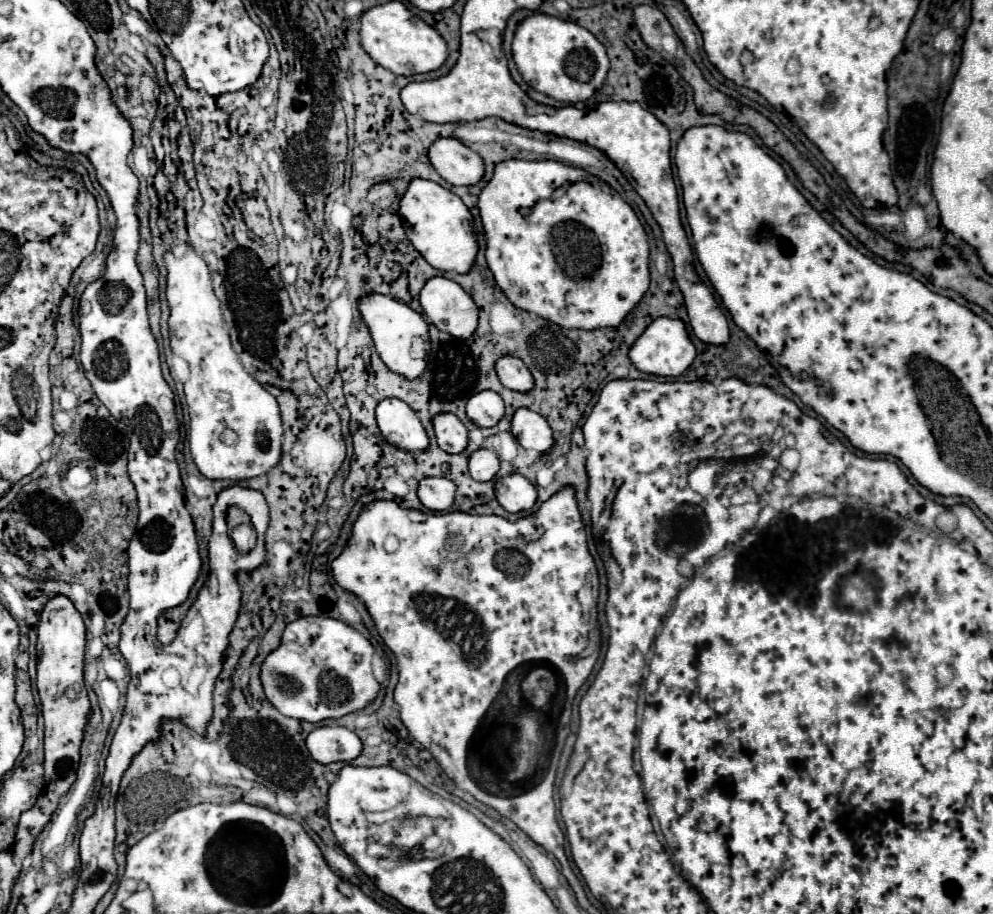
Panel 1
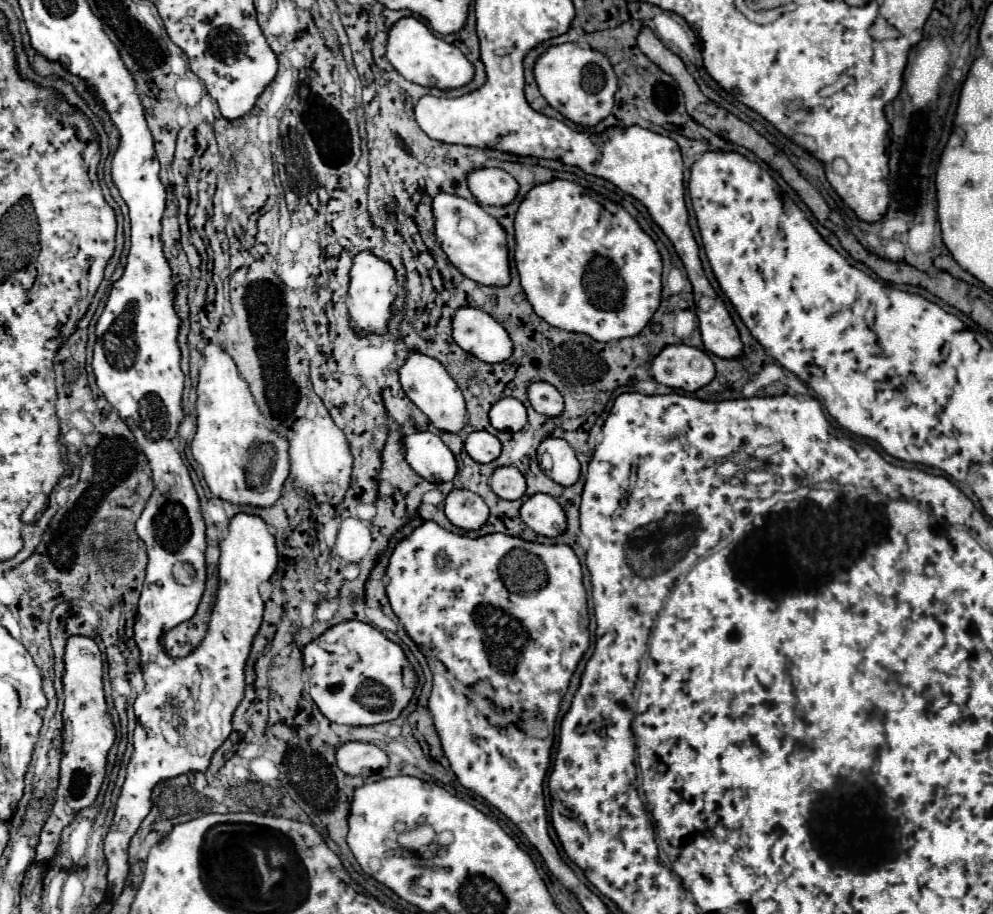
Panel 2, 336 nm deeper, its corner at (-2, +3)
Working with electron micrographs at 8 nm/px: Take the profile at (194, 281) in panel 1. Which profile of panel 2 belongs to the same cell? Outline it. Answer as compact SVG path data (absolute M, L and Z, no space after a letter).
M208 344L202 350L204 364L198 376L198 430L190 444L194 460L202 466L202 476L210 486L214 496L220 496L234 504L252 504L252 506L272 506L280 498L282 484L288 476L288 440L276 430L268 430L262 424L262 414L256 406L256 400L250 392L248 382L242 378L232 356L218 344Z

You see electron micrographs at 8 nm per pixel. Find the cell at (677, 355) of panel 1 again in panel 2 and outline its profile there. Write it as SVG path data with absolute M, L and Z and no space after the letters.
M668 344L652 360L650 372L656 382L686 392L696 392L714 378L710 356L688 344Z

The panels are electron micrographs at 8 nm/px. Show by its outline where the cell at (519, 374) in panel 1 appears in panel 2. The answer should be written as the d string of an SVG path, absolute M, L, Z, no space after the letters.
M542 380L528 382L526 394L528 394L530 406L540 414L556 416L556 414L560 414L560 410L564 410L564 400L562 400L560 392L548 382L542 382Z

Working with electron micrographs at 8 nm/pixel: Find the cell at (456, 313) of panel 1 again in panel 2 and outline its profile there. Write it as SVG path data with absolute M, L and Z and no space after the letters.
M460 306L452 316L454 342L482 362L504 362L512 354L508 332L484 310Z

